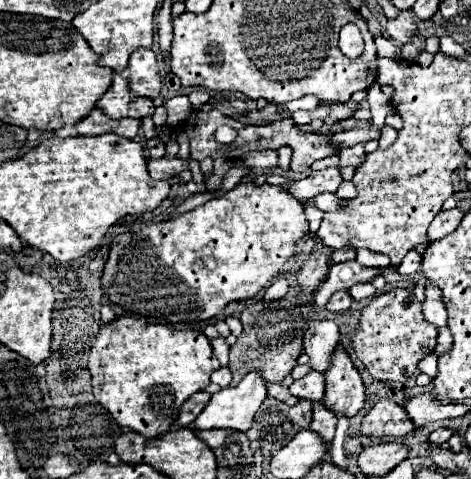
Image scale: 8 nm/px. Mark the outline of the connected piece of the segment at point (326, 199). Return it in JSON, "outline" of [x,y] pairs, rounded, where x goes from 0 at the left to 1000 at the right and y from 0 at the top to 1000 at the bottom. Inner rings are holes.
{"outline":[[[684,403],[675,411],[667,411],[667,424],[675,436],[684,441],[713,441],[713,436],[726,436],[726,415],[718,407],[705,407],[705,403]]]}

